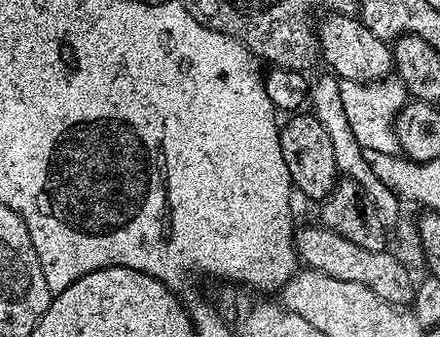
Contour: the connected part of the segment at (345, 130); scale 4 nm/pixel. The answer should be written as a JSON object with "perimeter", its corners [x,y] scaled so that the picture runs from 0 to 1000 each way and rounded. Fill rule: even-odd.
{"perimeter":[[[761,228],[748,234],[730,234],[718,249],[709,249],[702,270],[702,312],[720,356],[739,377],[739,389],[748,392],[748,407],[757,421],[759,460],[766,466],[766,484],[777,496],[791,522],[830,570],[832,588],[848,602],[850,623],[857,626],[857,650],[875,680],[891,680],[907,650],[909,588],[900,582],[889,561],[875,555],[875,543],[852,522],[841,504],[839,484],[830,481],[825,466],[825,442],[807,412],[802,389],[784,347],[780,326],[780,303],[775,303],[773,237]]]}

